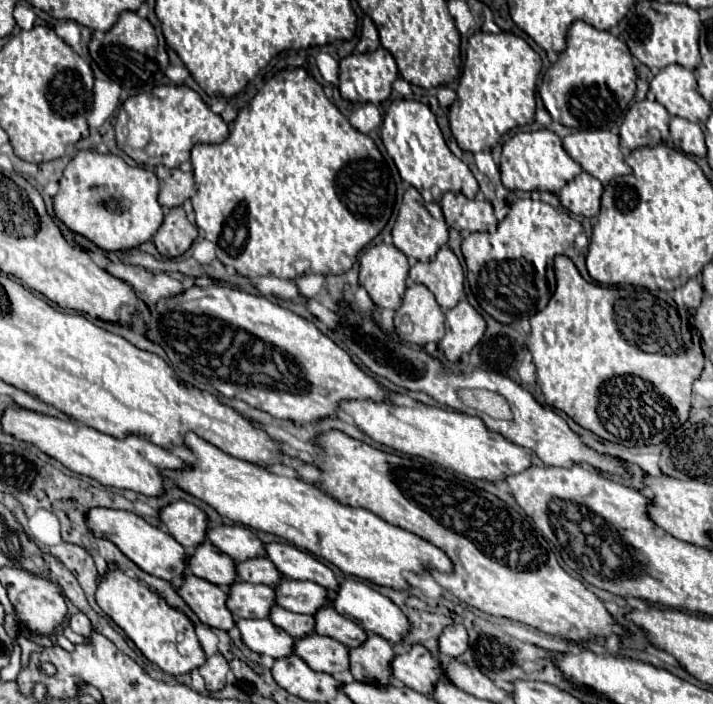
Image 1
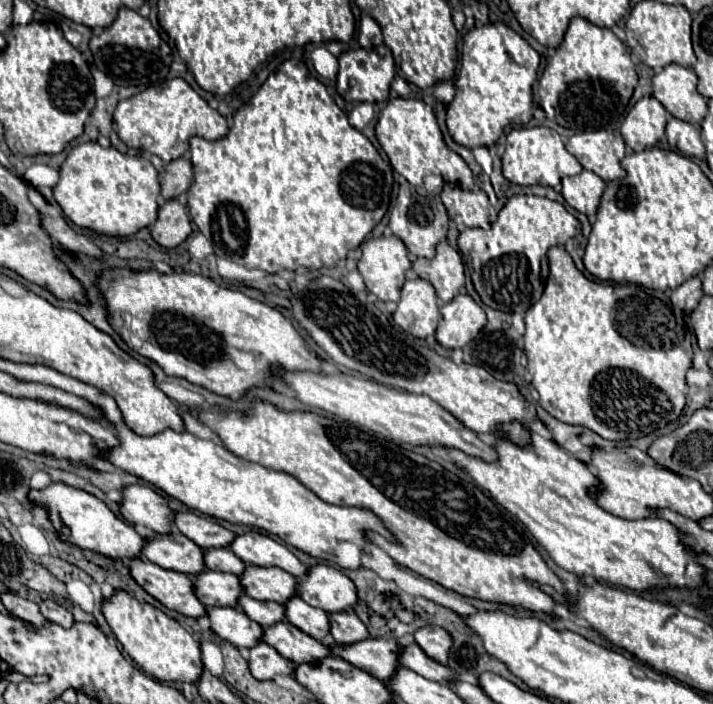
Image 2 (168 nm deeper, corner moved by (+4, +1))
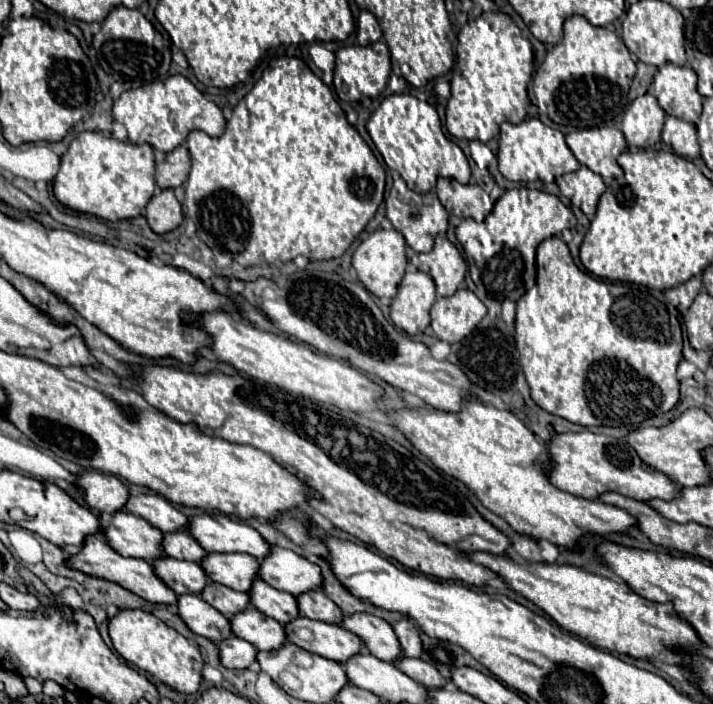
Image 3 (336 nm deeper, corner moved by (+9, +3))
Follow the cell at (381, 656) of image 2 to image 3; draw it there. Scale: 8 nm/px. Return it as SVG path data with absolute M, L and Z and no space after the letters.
M297 616L293 622L287 622L285 636L299 648L341 664L361 650L361 640L355 634L337 624L333 626L305 616Z

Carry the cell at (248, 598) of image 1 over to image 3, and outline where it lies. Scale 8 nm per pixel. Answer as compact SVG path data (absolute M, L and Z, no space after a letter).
M161 556L153 560L153 572L169 586L175 594L201 594L207 584L207 574L197 562L175 560Z

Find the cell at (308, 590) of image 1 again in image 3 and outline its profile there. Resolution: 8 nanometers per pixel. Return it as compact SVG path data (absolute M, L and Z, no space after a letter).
M209 552L199 564L205 570L209 580L219 582L219 584L229 586L229 588L239 590L239 592L249 592L251 582L257 578L257 572L259 572L257 558L253 558L249 554L217 554L217 552Z

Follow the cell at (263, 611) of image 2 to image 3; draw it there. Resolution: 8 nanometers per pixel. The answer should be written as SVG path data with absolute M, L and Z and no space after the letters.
M207 582L205 590L201 592L201 598L225 616L233 616L249 606L249 596L245 592L229 590L227 586L217 586L217 582Z

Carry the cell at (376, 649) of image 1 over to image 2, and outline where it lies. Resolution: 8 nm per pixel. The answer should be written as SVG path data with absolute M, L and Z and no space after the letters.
M352 612L330 614L330 634L336 644L356 644L358 640L370 638L370 632L364 622Z

